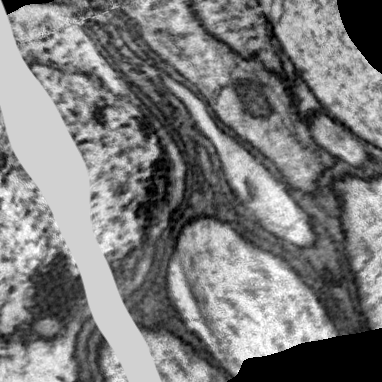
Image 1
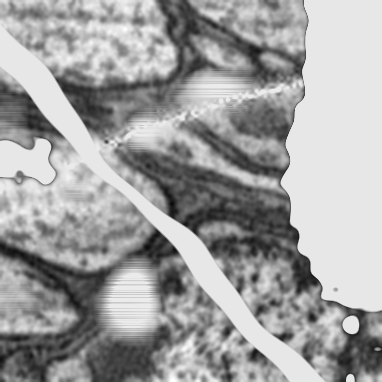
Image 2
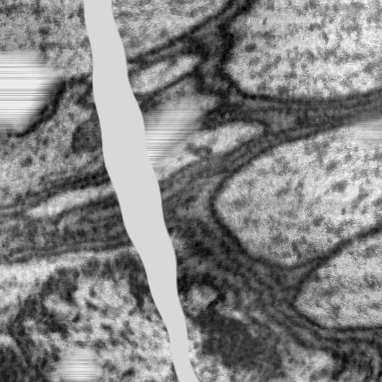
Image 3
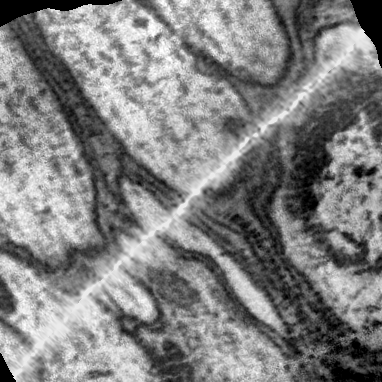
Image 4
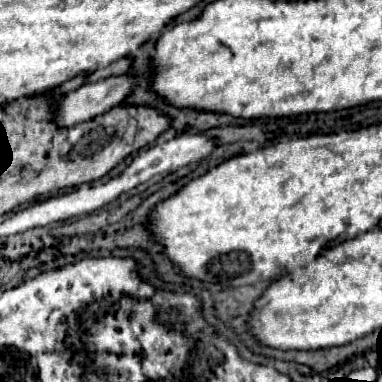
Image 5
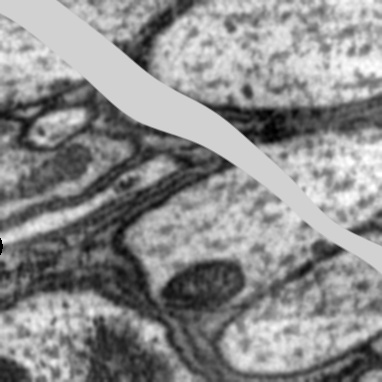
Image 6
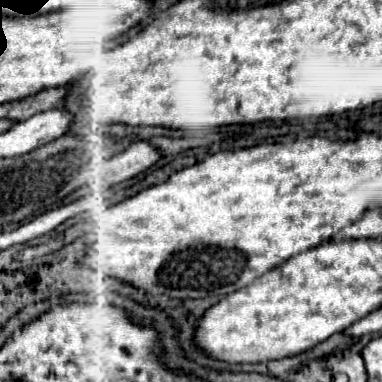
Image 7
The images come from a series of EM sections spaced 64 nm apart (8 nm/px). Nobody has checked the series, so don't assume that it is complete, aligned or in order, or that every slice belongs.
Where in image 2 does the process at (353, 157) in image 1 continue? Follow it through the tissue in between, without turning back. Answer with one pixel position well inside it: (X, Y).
(220, 55)

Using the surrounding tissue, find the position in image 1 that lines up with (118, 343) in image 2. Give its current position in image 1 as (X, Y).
(64, 295)

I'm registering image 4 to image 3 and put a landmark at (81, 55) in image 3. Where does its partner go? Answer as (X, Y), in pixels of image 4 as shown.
(102, 329)

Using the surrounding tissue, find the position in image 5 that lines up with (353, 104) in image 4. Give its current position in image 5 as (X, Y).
(209, 368)

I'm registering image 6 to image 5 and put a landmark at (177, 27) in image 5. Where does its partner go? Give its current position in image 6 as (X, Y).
(189, 12)

